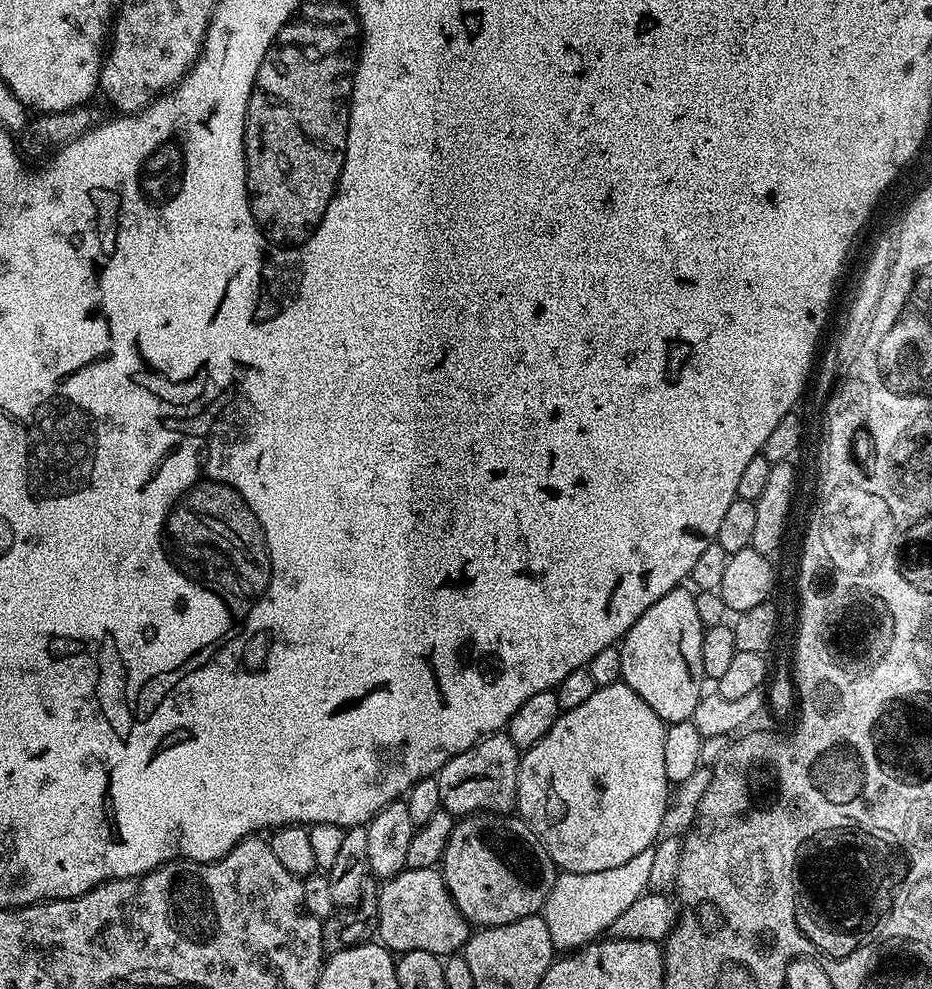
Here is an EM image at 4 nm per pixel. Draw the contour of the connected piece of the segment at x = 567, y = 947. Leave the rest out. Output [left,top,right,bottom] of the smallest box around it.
[542,850,654,954]

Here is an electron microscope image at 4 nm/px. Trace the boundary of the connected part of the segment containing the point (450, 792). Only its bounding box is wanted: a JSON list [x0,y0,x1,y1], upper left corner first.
[435,734,522,818]

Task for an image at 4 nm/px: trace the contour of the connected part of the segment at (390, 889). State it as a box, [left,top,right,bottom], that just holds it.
[374,867,470,958]

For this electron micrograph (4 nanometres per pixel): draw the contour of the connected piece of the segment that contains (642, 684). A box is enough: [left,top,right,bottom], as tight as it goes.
[618,586,706,724]

